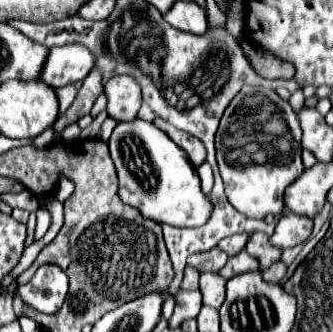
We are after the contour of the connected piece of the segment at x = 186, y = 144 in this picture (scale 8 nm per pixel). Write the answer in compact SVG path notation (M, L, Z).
M155 118L153 122L155 122L155 126L161 128L173 142L177 142L179 148L185 150L187 158L191 160L191 164L193 164L195 168L205 162L205 148L203 148L203 144L201 144L197 138L193 138L193 136L181 132L181 130L177 130L175 126L171 126L169 122L165 122L165 120L161 120L161 118Z

